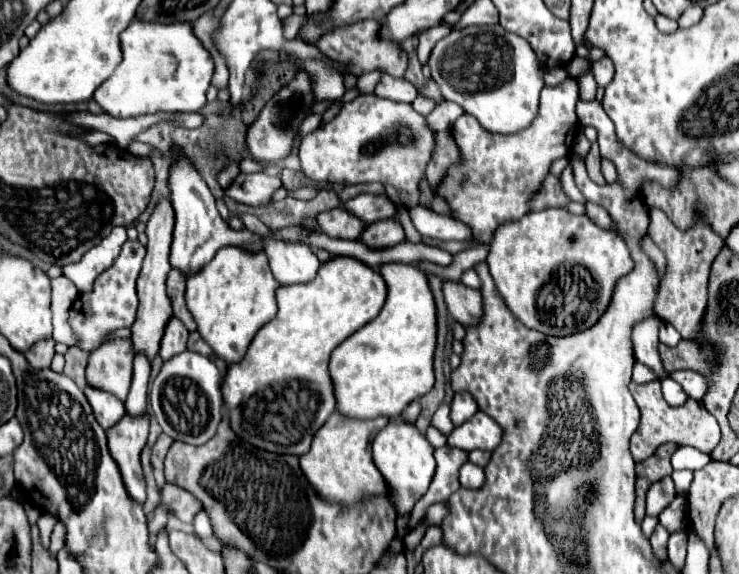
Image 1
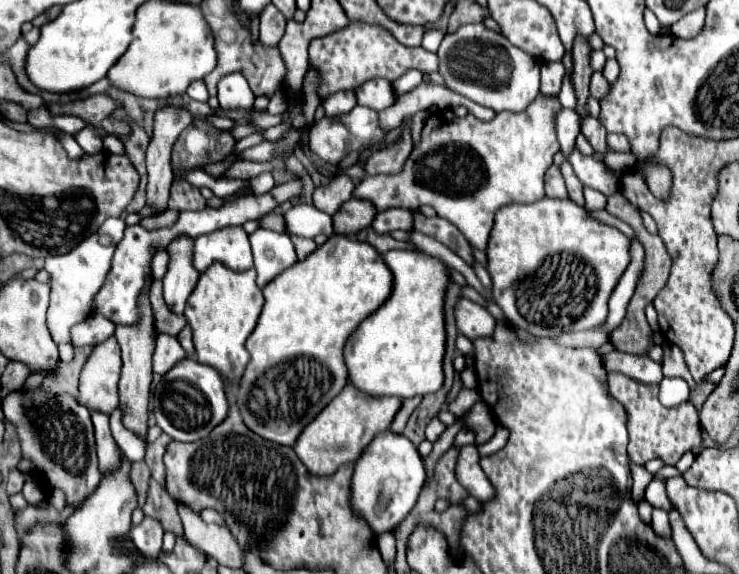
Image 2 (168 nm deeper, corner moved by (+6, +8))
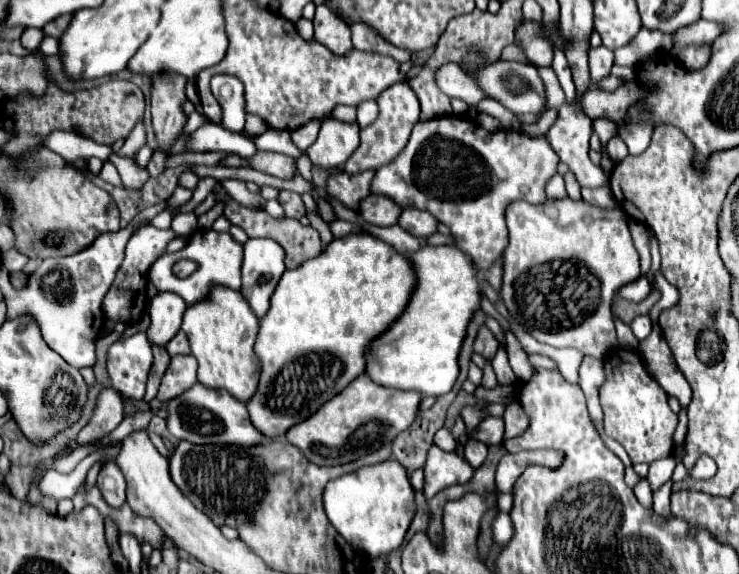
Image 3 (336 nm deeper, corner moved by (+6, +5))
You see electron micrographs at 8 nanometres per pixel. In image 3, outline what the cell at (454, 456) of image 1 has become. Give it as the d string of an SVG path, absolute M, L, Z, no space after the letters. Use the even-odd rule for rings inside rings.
M486 417L474 431L468 431L468 437L476 437L486 445L502 443L502 435L504 435L502 417Z

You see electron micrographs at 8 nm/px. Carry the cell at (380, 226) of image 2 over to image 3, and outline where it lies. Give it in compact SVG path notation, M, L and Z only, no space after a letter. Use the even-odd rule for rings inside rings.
M412 207L402 209L402 215L398 219L398 225L414 237L430 237L432 233L436 233L436 223L438 221L428 211L420 211Z

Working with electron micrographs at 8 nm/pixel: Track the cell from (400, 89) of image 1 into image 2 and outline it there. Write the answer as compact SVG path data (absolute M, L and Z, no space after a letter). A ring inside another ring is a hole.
M374 78L372 82L360 86L360 90L356 90L356 100L360 106L372 108L376 112L386 110L396 102L396 98L392 98L390 84L384 82L384 78Z

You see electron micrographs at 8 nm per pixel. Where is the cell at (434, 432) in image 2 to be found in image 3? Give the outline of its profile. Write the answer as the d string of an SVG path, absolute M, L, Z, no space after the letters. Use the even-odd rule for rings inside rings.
M432 445L432 449L428 449L428 461L426 461L426 471L424 471L426 499L432 499L438 491L450 485L468 483L472 473L474 469L456 453L444 453L438 449L438 445Z

